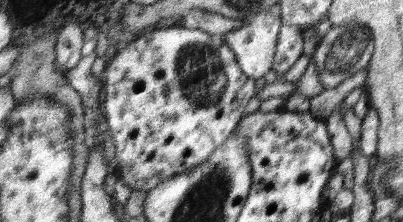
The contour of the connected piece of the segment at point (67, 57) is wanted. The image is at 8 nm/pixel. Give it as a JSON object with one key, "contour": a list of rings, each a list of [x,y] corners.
{"contour":[[[79,20],[70,22],[62,29],[57,43],[57,63],[64,68],[61,75],[67,75],[71,69],[74,69],[80,63],[84,43],[86,43],[84,27]]]}

